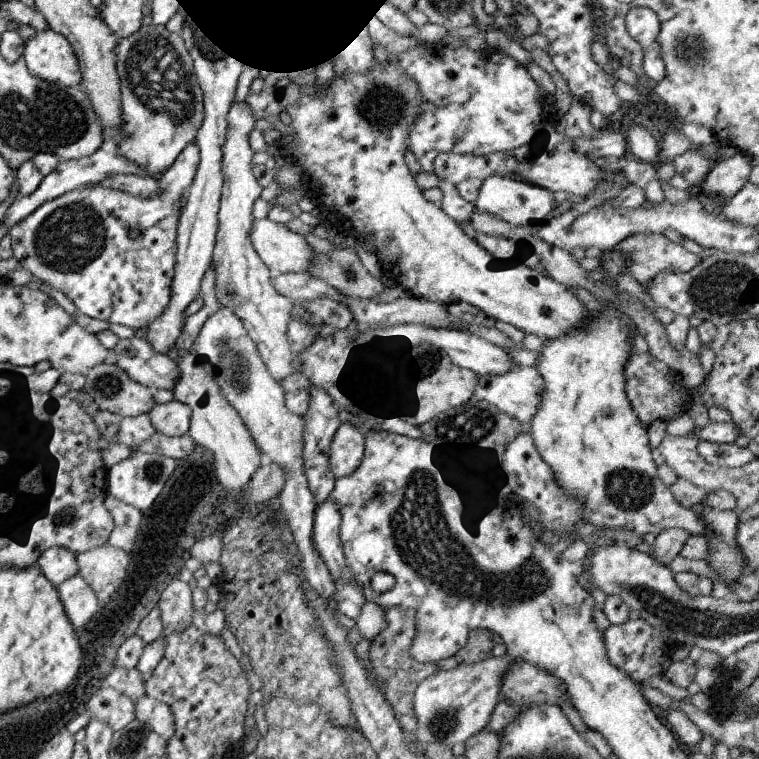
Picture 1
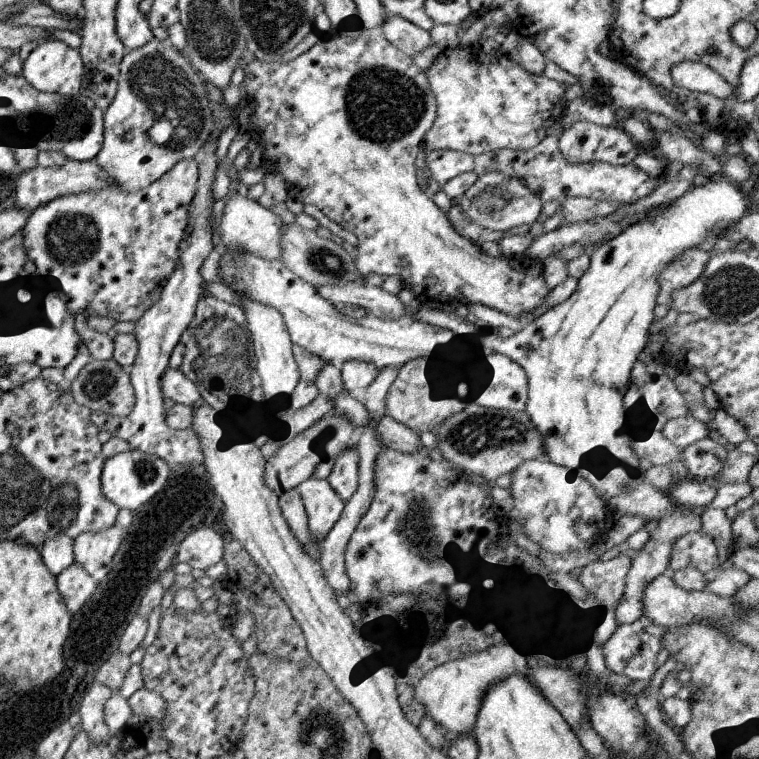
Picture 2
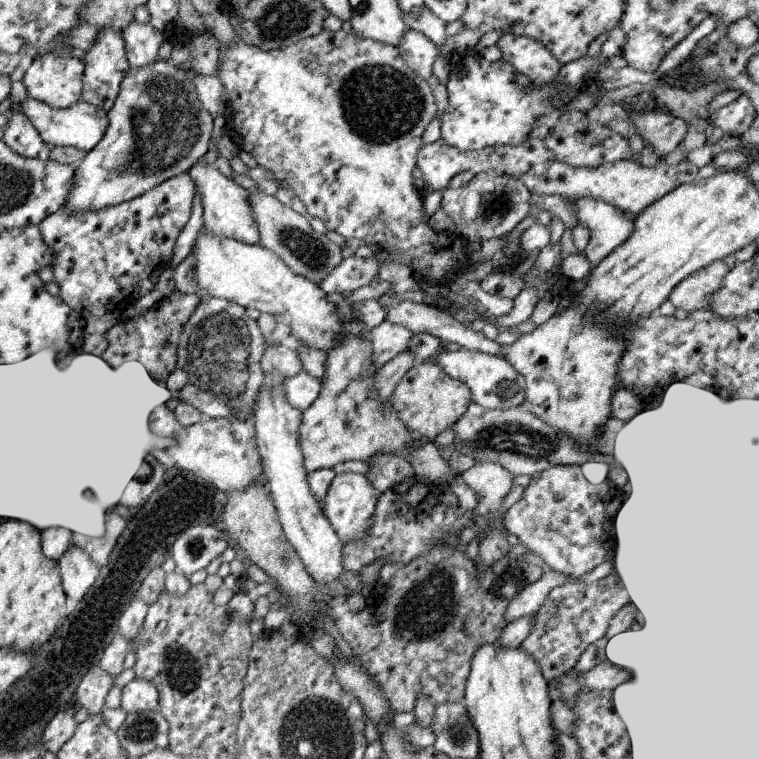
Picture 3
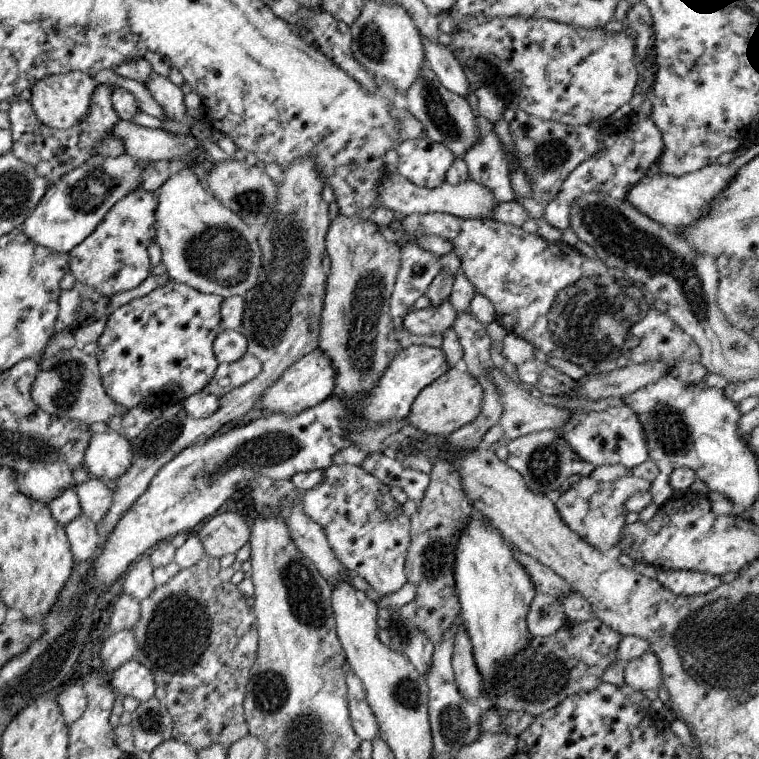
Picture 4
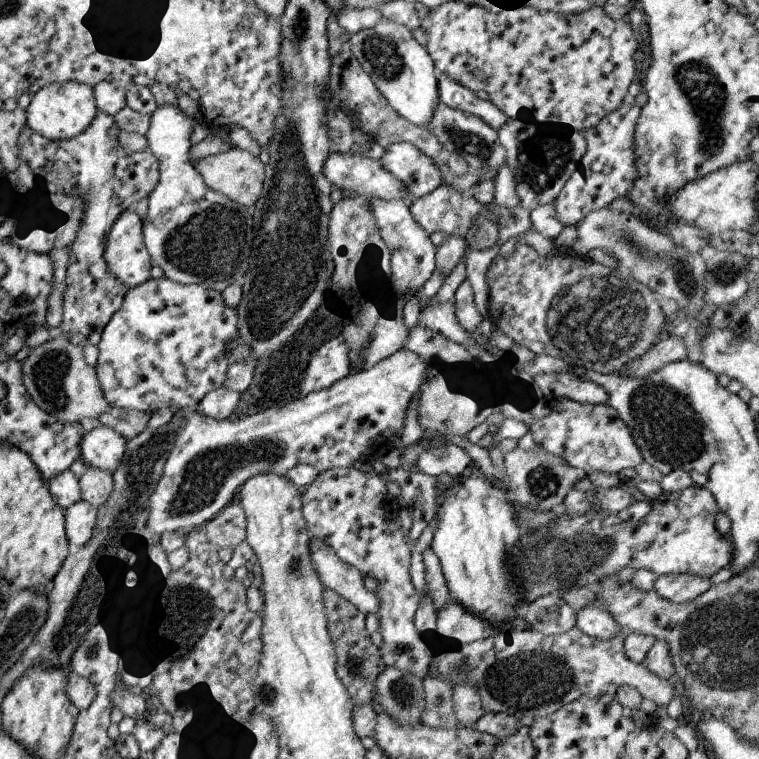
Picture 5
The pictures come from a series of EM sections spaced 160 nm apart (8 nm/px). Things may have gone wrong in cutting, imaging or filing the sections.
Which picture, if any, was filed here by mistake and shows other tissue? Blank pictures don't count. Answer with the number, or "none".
none

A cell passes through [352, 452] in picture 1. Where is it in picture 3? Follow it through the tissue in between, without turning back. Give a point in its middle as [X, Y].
[349, 503]

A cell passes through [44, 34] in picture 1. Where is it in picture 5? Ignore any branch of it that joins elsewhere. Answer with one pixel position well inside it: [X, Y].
[62, 110]

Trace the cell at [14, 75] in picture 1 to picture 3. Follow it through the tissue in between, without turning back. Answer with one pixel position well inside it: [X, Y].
[81, 126]

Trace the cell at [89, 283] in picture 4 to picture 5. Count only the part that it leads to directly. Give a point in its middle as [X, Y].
[125, 256]

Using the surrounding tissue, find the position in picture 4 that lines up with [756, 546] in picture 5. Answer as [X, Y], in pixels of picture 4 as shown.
[756, 546]

